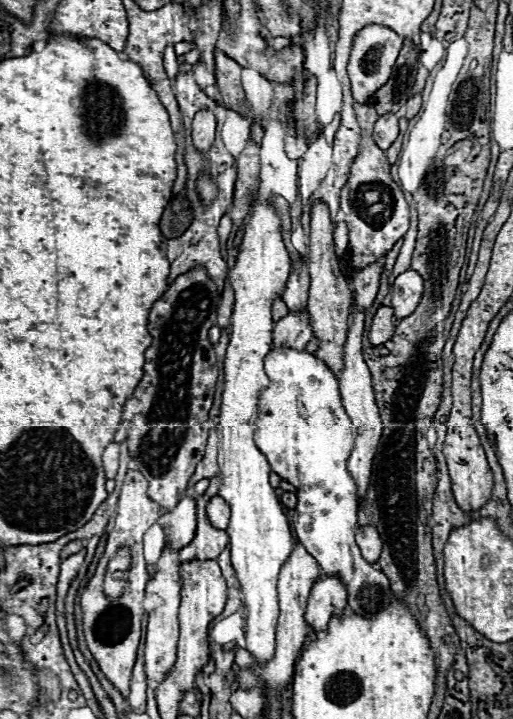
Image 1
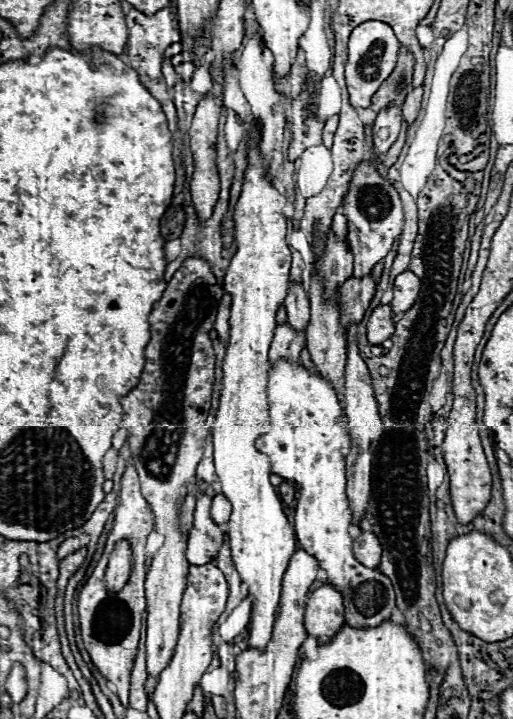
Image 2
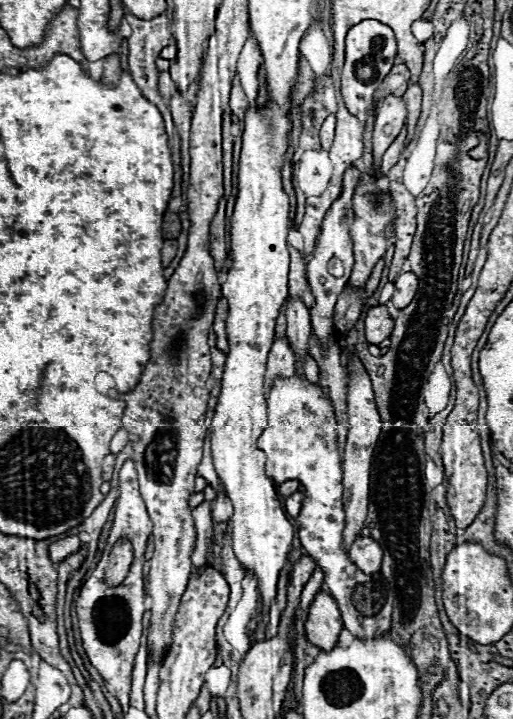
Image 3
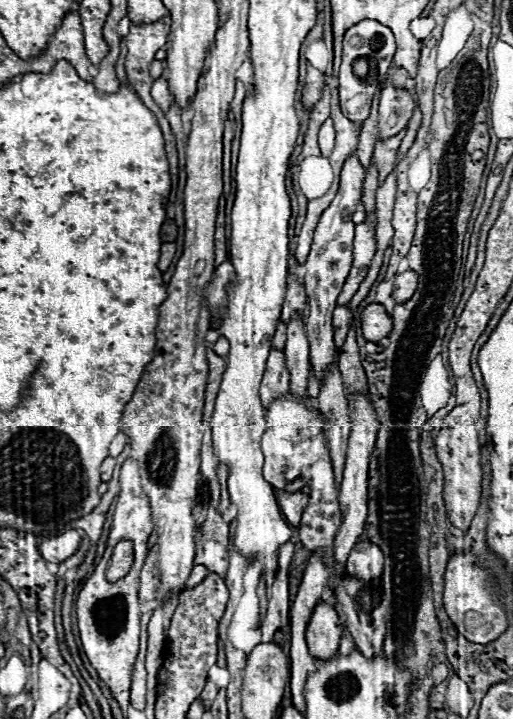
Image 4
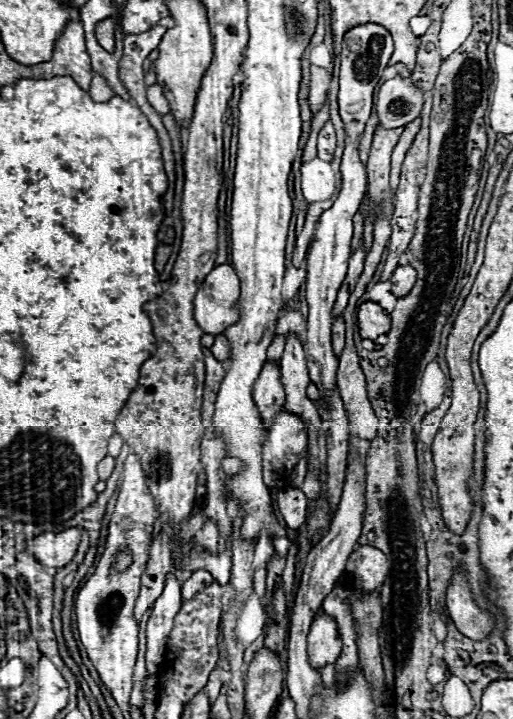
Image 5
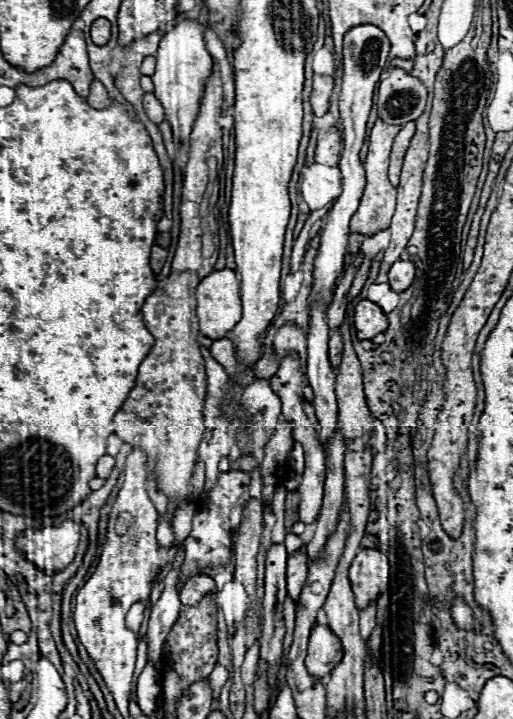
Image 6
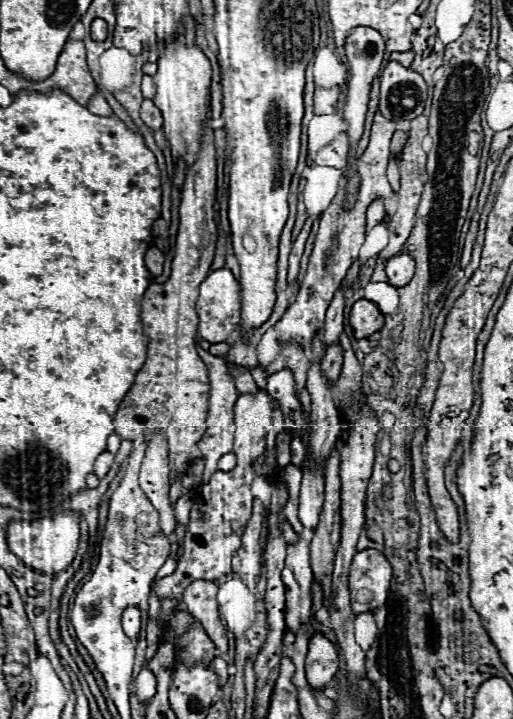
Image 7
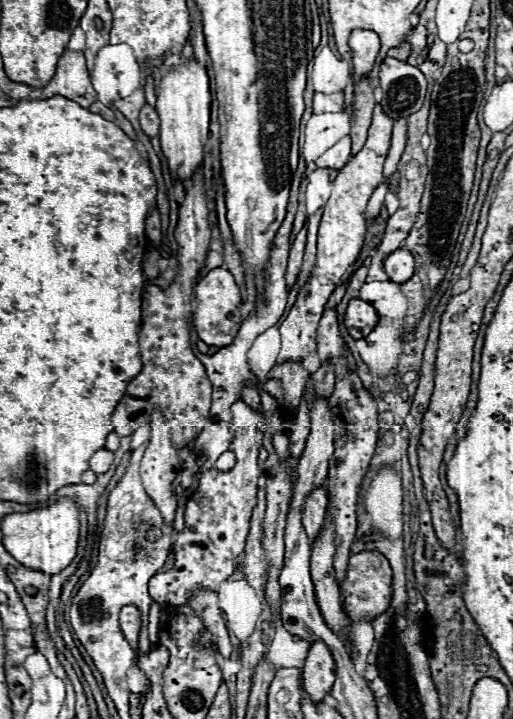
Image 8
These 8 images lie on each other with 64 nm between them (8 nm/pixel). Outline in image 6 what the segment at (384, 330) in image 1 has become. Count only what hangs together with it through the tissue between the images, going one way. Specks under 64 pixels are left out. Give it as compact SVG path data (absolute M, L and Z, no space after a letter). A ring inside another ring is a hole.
M362 300L354 308L354 326L360 340L372 340L376 334L388 328L388 318L374 302Z

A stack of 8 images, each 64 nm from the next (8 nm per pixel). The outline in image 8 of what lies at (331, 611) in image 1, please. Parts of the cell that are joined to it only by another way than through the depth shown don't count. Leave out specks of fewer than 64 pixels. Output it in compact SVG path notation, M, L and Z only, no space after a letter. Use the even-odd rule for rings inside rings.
M314 642L310 646L306 664L302 666L302 688L310 696L312 702L322 702L324 696L332 690L334 684L334 658L330 650L322 642Z

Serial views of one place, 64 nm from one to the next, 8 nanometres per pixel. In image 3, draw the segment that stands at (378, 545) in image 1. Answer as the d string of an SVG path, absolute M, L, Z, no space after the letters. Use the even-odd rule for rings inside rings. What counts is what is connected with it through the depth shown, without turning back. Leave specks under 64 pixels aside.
M358 536L348 552L352 564L362 570L364 574L376 574L382 566L382 548L372 538Z

